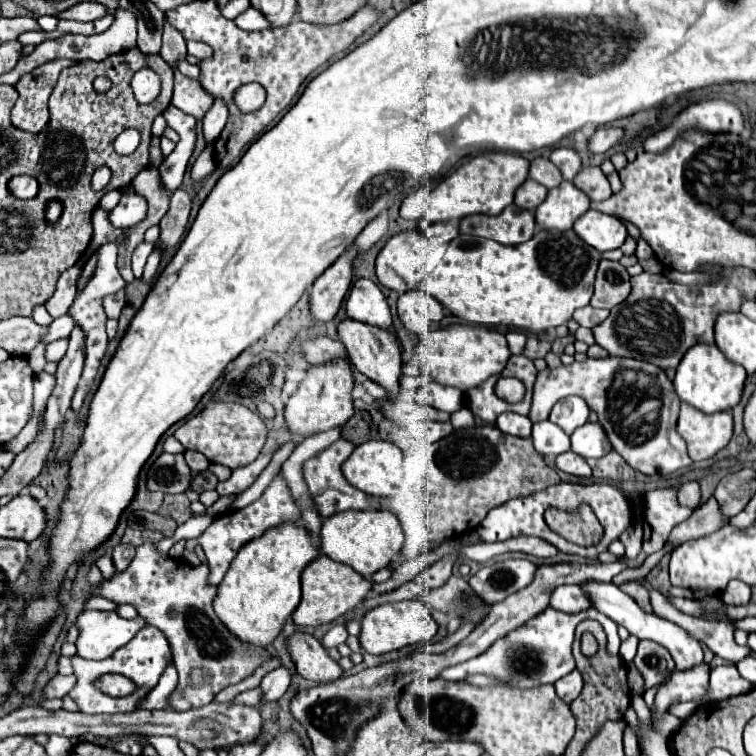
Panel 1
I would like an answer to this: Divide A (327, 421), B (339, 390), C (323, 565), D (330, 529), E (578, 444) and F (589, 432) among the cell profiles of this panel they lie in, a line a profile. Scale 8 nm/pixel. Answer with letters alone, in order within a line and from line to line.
A B
C
D
E F

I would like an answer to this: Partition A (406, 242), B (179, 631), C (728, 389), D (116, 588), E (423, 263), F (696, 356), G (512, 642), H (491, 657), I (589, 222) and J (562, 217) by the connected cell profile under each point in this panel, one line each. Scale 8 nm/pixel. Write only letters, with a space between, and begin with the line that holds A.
A E
B D
C F
G H
I
J

